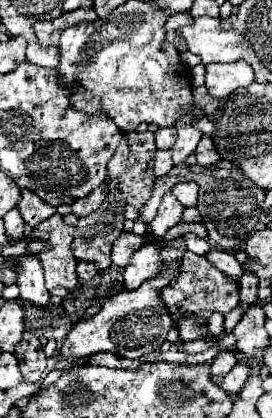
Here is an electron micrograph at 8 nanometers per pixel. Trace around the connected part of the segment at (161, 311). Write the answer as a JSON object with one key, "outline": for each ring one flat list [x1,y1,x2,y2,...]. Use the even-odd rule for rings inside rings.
{"outline":[[176,238,170,244,172,246,164,248,164,252,162,252,162,262,166,262,168,270,158,274,152,280,146,280,140,288,136,288,132,292,118,292,118,294,110,296,106,300,106,304,102,304,100,312,94,318,90,318,90,320,80,318,76,328,72,328,68,332,68,336,62,344,62,350,58,354,58,362,72,362,76,358,96,354,96,352,112,352,122,358,140,358,162,346,168,330,172,328,172,318,170,318,166,306,162,304,162,300,158,298,160,296,158,290,162,286,170,284,178,276,180,260,186,250,186,244,182,238]]}

